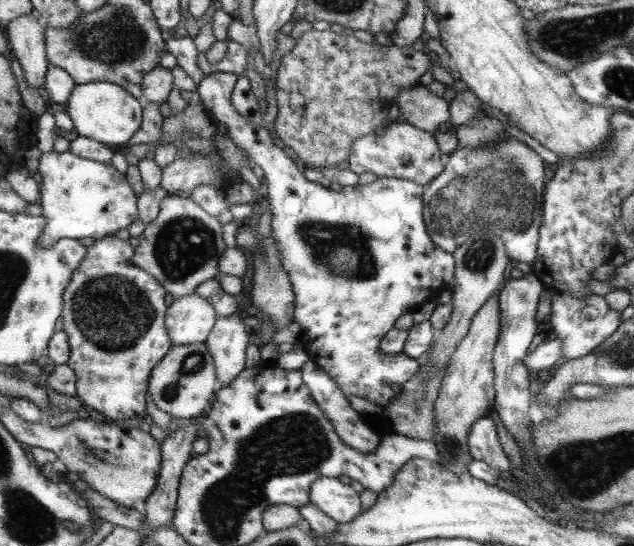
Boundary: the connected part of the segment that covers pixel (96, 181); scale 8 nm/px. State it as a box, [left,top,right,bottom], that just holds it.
[37,151,138,247]

